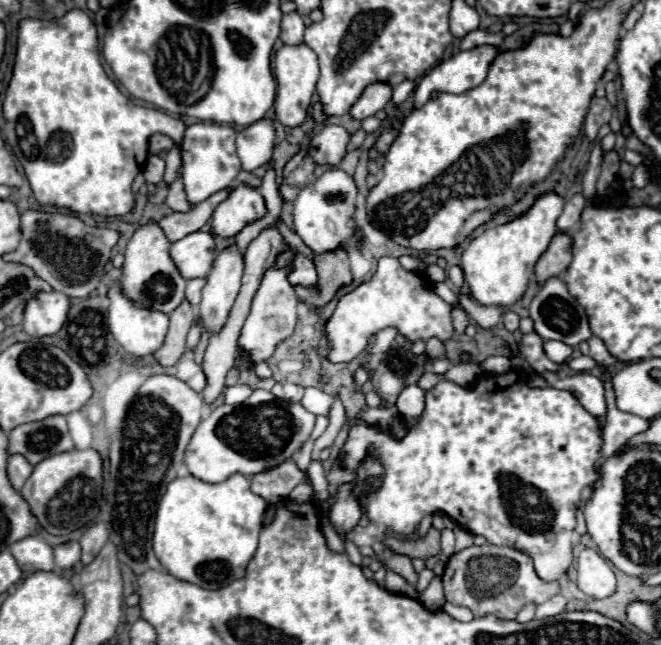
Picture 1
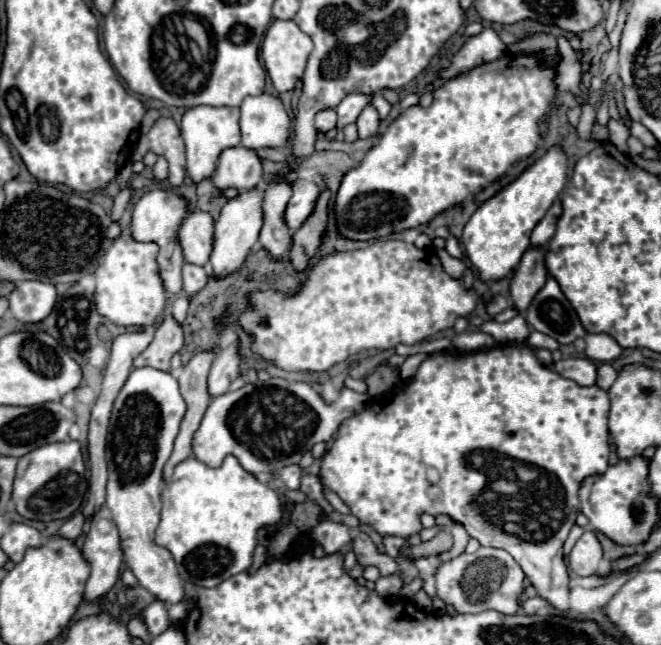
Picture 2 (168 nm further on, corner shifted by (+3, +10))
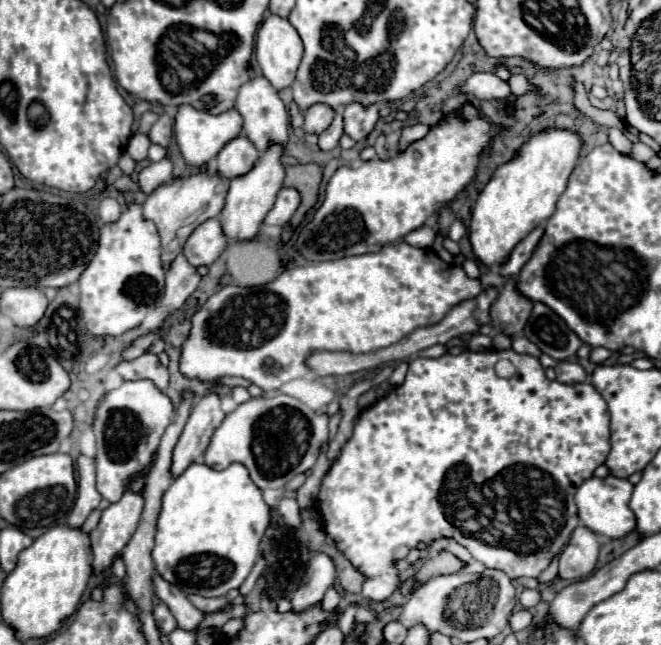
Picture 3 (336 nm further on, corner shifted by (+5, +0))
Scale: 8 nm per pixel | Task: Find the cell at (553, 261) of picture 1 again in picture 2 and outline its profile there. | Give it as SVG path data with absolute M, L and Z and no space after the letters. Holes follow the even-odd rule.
M528 248L514 270L510 280L510 298L512 306L524 314L530 306L536 292L544 286L548 272L544 270L544 250L542 248Z

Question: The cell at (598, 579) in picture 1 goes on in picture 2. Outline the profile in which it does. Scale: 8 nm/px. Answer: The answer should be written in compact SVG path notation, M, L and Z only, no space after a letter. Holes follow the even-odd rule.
M584 530L584 534L574 544L568 564L570 570L578 576L592 576L598 574L598 564L602 560L602 546L592 530Z

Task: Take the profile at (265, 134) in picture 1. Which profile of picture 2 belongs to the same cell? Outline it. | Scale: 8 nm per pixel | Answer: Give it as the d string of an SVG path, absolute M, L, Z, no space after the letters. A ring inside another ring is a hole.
M262 92L240 104L242 144L258 148L284 148L290 138L290 116L278 96Z

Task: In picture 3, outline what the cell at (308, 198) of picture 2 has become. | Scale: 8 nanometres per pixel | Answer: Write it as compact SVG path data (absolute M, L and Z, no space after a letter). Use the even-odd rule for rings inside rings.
M282 188L276 196L274 208L268 212L264 224L268 226L284 226L294 216L296 208L300 204L300 192L294 188Z

